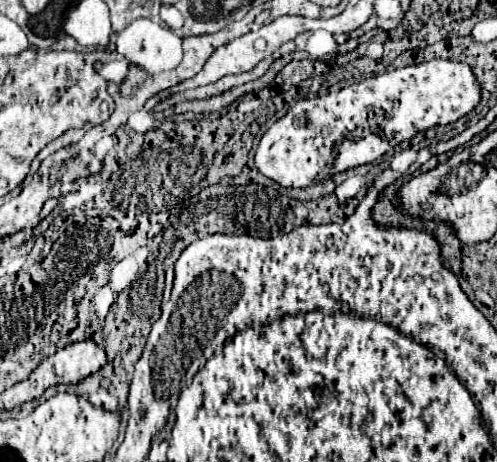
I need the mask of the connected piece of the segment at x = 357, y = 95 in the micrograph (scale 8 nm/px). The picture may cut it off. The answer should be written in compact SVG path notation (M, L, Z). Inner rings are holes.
M429 60L397 68L327 96L299 100L263 134L255 164L261 174L285 188L307 188L333 174L377 160L421 130L459 120L479 100L481 86L467 64Z

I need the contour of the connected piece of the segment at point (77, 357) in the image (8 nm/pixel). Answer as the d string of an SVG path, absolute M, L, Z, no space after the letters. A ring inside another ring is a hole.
M85 340L85 342L75 342L75 344L69 344L65 346L63 350L57 350L51 358L43 360L27 380L15 384L13 388L9 388L5 394L3 394L3 408L15 408L15 406L21 406L23 402L27 400L33 400L37 396L41 396L47 388L51 386L59 386L59 384L77 384L81 382L83 378L95 374L101 366L105 366L107 362L107 356L105 356L105 350L99 348L93 340Z

